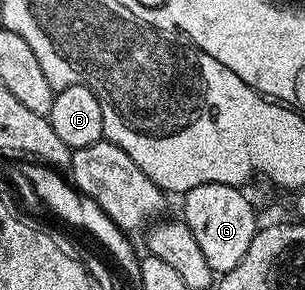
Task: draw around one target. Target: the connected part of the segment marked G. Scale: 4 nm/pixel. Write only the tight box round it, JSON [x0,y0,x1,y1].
[182,183,258,273]

